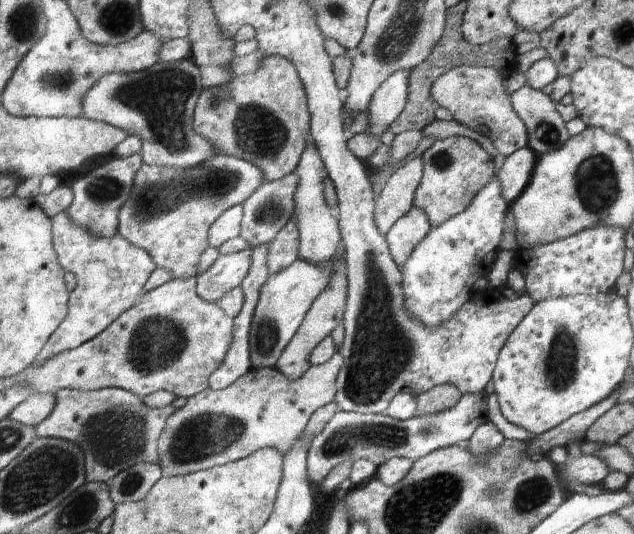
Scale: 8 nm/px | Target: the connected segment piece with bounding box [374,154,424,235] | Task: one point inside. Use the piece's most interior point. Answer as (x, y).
(397, 196)

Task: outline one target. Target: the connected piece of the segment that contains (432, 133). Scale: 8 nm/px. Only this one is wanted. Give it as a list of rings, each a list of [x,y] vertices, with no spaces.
[[[435,118],[422,129],[422,138],[433,138],[434,141],[444,140],[452,136],[470,137],[480,144],[489,154],[497,156],[498,152],[490,142],[490,139],[480,135],[476,130],[460,124],[457,120],[441,120]]]

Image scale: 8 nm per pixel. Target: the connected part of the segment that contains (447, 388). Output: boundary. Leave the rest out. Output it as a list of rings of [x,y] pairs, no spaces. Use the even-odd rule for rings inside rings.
[[[452,384],[436,385],[427,393],[416,395],[416,414],[414,417],[450,410],[456,406],[456,402],[460,400],[461,396],[460,390]]]

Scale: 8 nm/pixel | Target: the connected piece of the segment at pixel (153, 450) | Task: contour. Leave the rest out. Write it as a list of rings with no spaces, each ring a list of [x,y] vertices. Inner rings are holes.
[[[118,387],[102,390],[60,390],[54,414],[37,426],[38,436],[65,439],[86,452],[87,482],[111,483],[118,474],[140,462],[162,462],[160,440],[168,420],[186,402],[177,399],[164,408],[148,408],[144,397]]]

